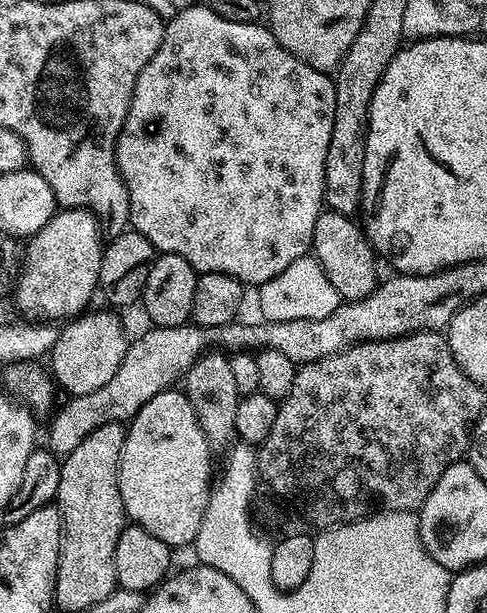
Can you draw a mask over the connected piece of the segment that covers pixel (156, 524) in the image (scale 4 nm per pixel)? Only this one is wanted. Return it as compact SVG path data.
M170 390L155 394L139 414L128 421L125 428L125 441L119 462L119 494L123 498L125 515L132 523L137 524L147 534L155 534L159 542L169 545L170 549L178 550L192 545L199 534L199 522L203 522L203 510L207 510L211 491L211 453L209 443L195 418L195 410L185 397L184 391Z

